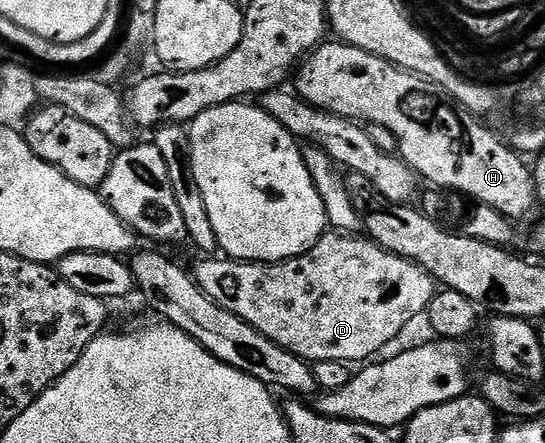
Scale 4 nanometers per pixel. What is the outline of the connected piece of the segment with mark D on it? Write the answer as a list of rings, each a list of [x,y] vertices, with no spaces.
[[[327,232],[304,254],[270,264],[207,256],[204,262],[196,264],[193,277],[205,296],[221,304],[221,308],[241,316],[241,320],[257,328],[261,336],[273,340],[273,344],[293,352],[297,357],[306,358],[312,364],[321,360],[341,360],[355,364],[358,358],[370,359],[382,355],[382,350],[418,314],[419,317],[426,315],[427,305],[437,293],[437,283],[431,273],[416,262],[389,253],[372,242],[370,237],[355,237],[359,236],[347,232]]]

